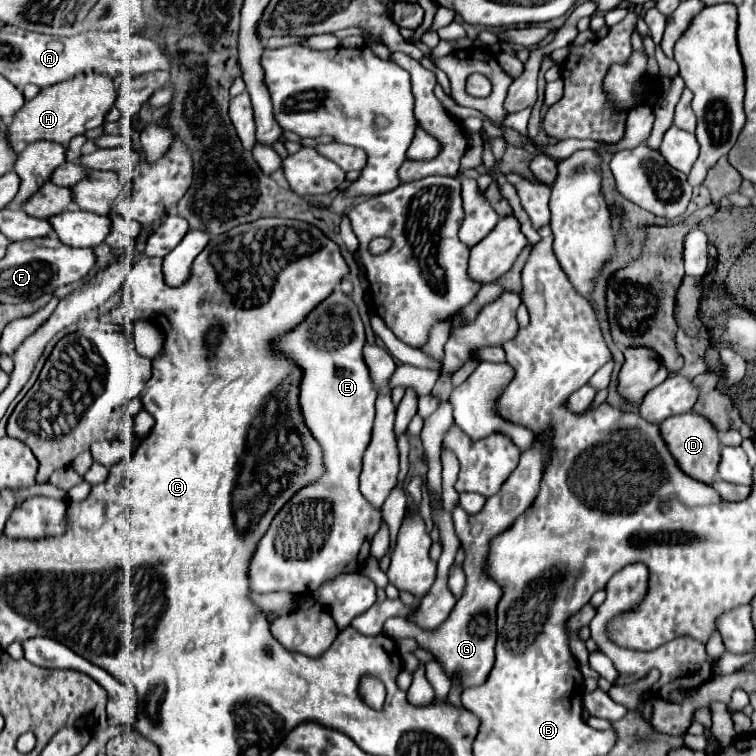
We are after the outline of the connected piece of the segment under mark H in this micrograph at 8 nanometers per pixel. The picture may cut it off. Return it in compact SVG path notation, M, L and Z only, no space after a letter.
M83 74L69 82L61 82L43 88L39 96L29 100L9 124L9 144L15 152L37 140L49 140L67 146L73 136L85 134L105 122L105 114L113 106L117 96L117 86L111 78L103 74Z

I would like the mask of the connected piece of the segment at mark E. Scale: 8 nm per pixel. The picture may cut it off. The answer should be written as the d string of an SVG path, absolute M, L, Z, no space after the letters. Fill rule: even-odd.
M335 290L327 300L323 300L307 318L303 324L299 324L293 332L279 338L275 342L277 352L281 356L297 362L297 366L303 370L301 380L301 392L299 402L303 410L303 418L315 440L321 444L325 452L325 476L303 490L299 490L275 516L271 522L271 528L261 538L261 544L251 560L249 566L249 580L251 590L259 594L267 592L297 592L297 594L309 594L317 590L325 580L331 580L333 576L341 573L356 573L361 569L361 564L369 558L369 548L373 542L373 536L381 528L381 514L377 508L373 508L363 494L359 492L359 474L361 474L361 460L363 452L369 446L371 430L373 430L373 418L375 418L375 400L377 392L373 388L373 382L369 378L369 370L363 362L363 344L365 344L365 332L363 322L359 318L359 312L353 304L353 300L343 294L341 290ZM329 506L333 512L333 524L329 530Z

